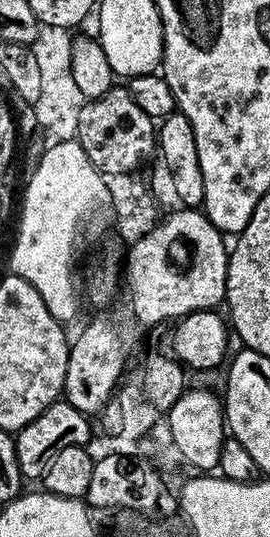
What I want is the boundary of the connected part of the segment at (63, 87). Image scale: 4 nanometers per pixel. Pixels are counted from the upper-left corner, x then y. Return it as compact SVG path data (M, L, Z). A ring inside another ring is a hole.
M41 26L38 30L38 37L32 46L36 55L38 66L41 72L41 95L37 103L32 106L32 113L38 120L38 125L42 128L42 133L47 137L50 145L55 145L61 141L72 141L78 136L78 124L80 123L80 111L87 103L87 97L81 93L80 87L72 79L72 33L64 27Z

